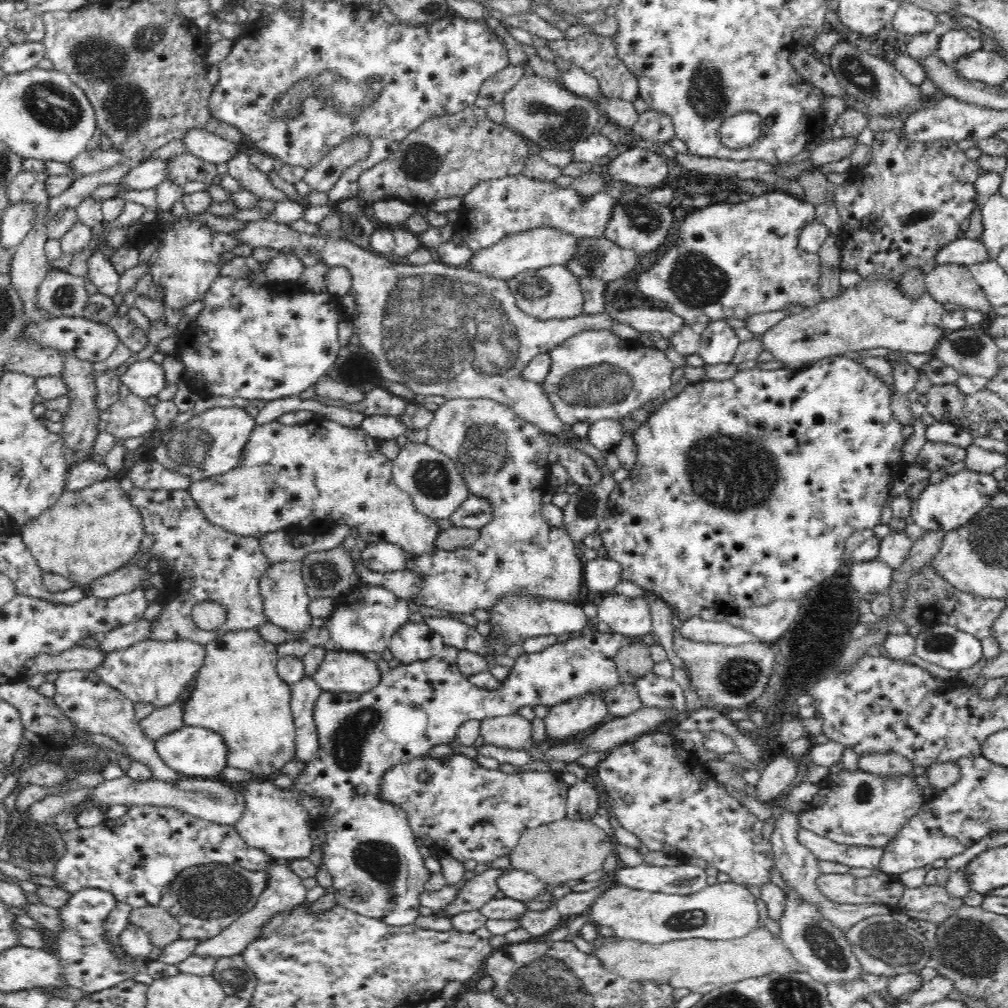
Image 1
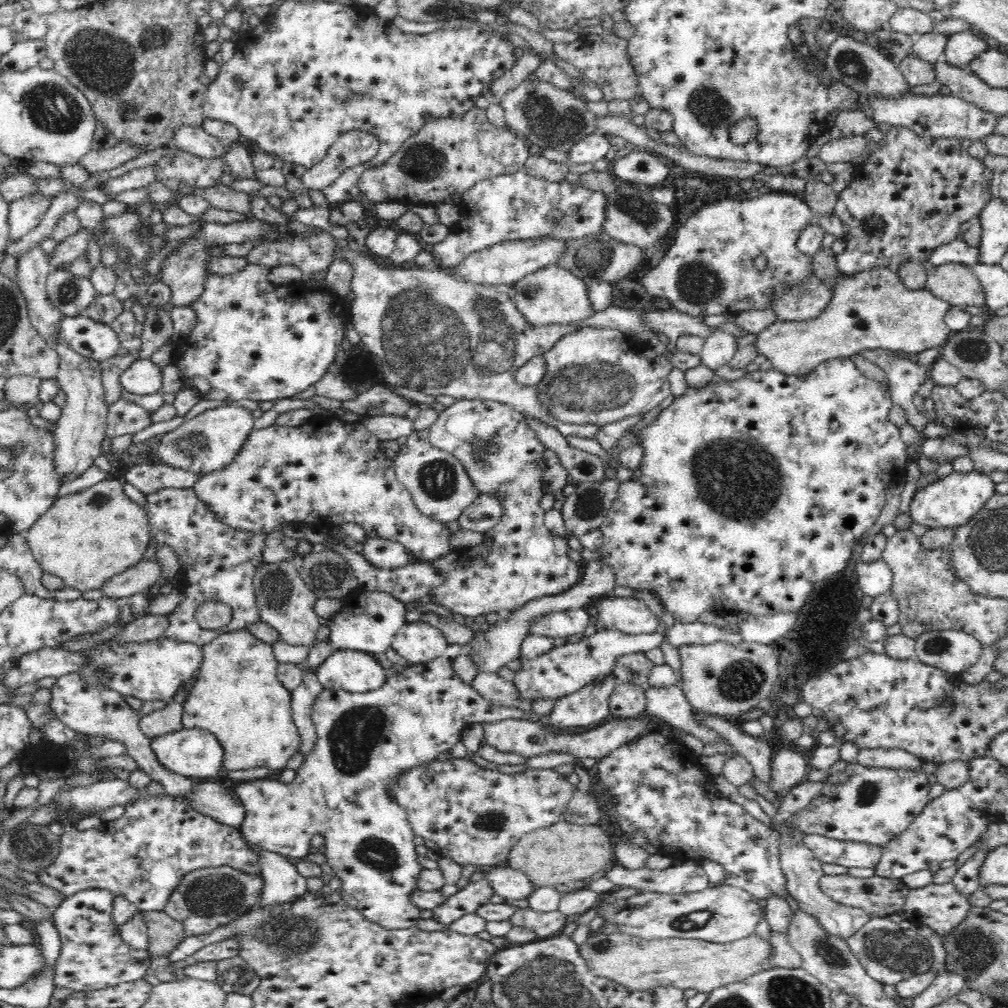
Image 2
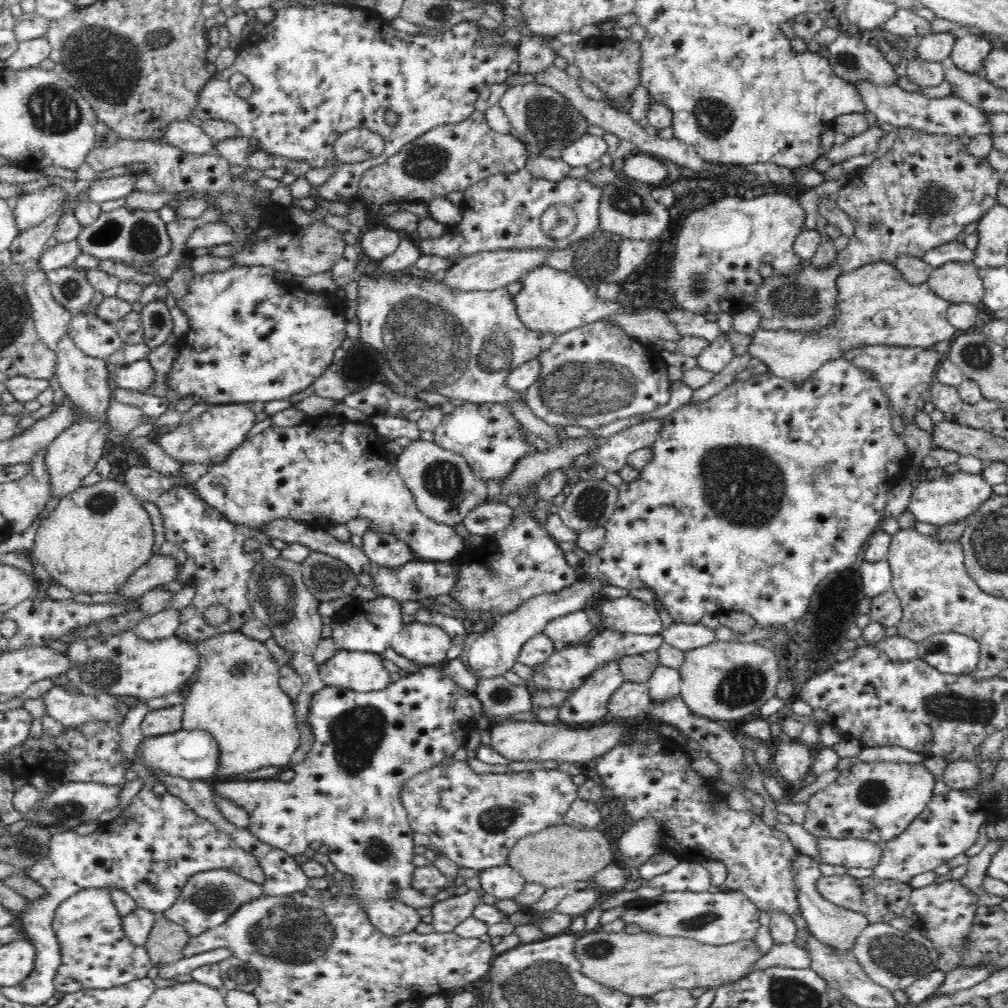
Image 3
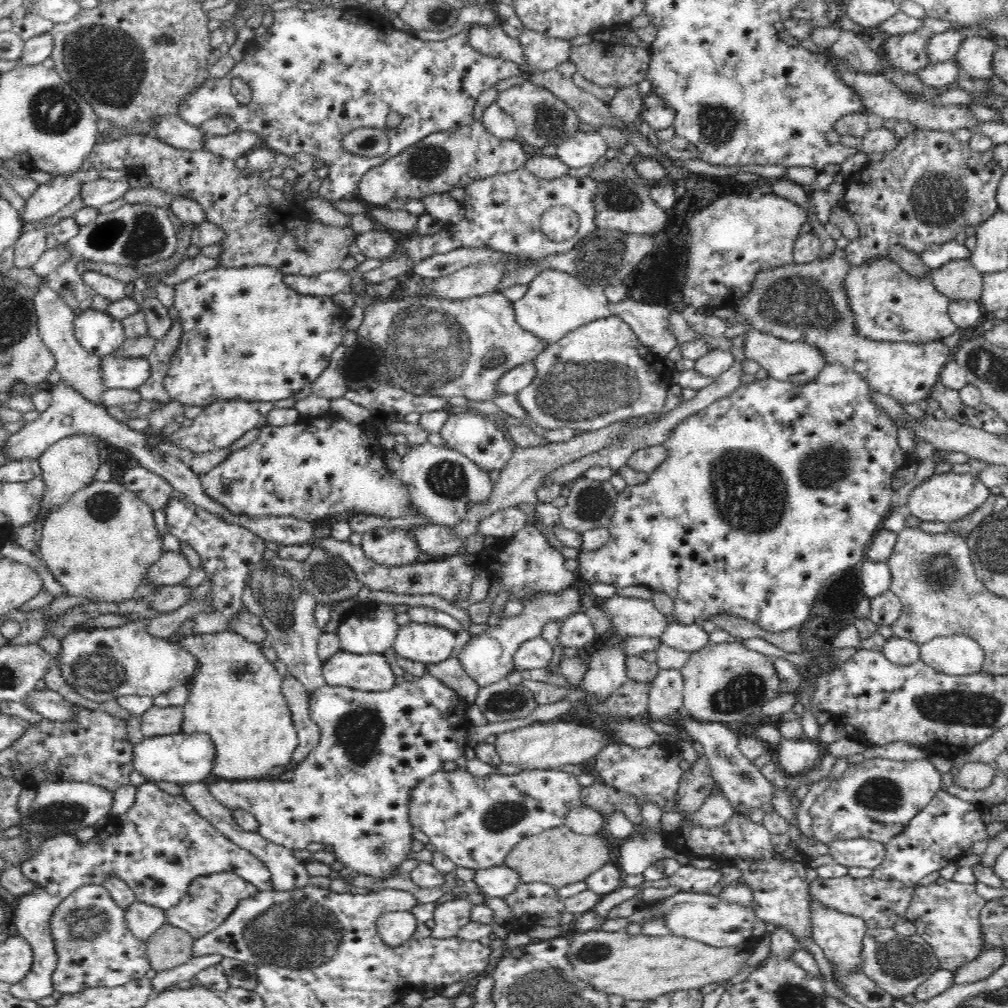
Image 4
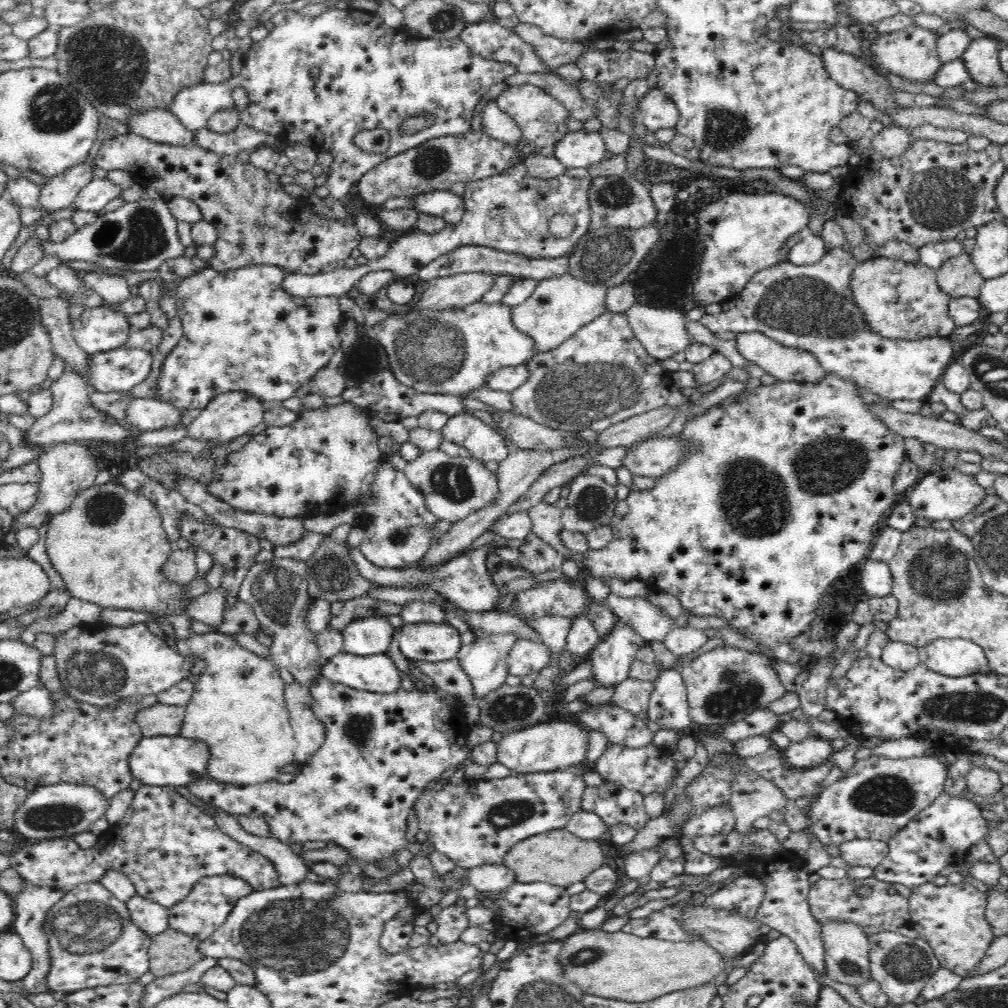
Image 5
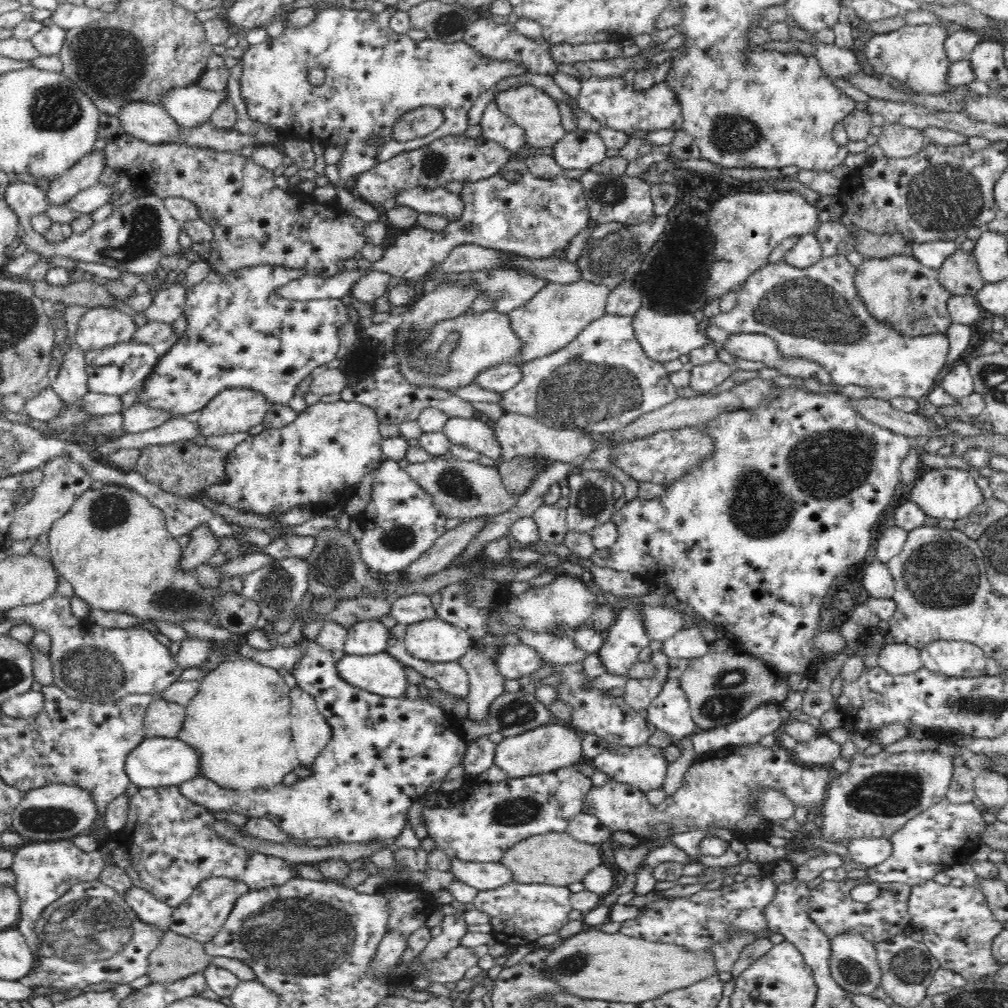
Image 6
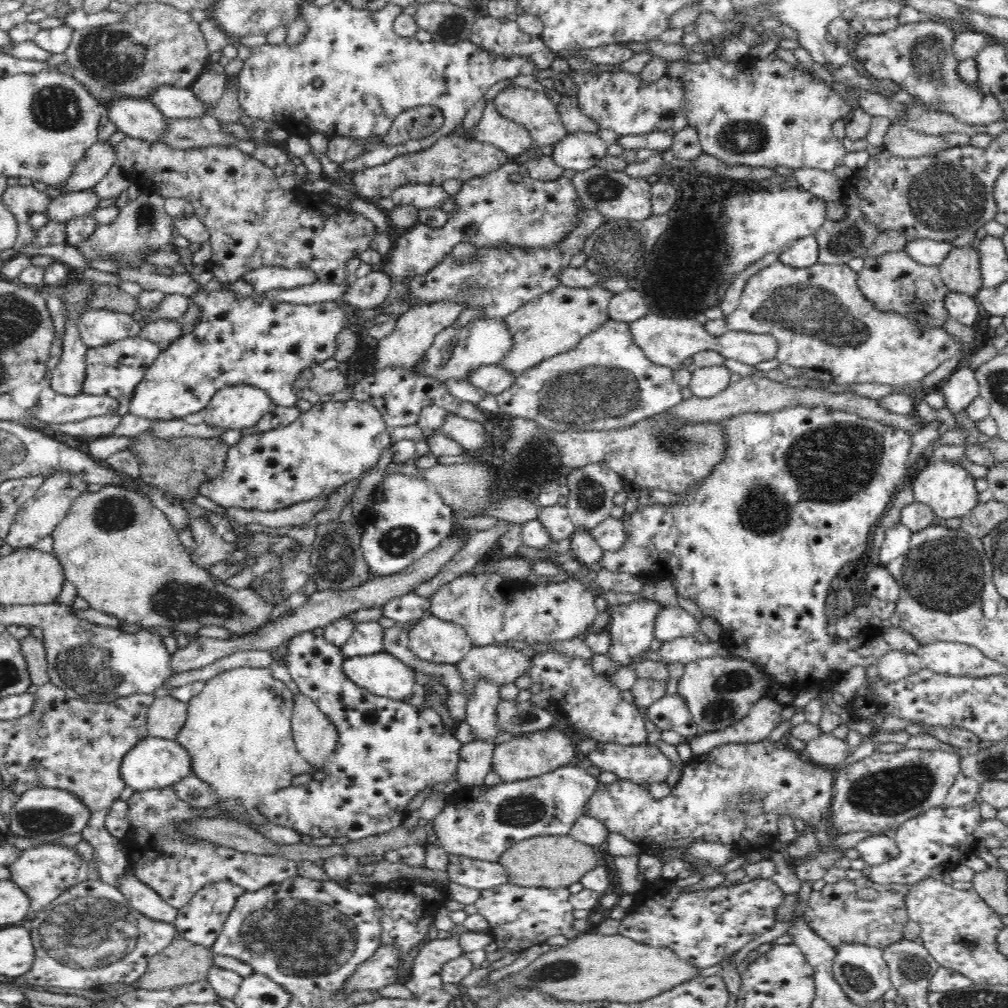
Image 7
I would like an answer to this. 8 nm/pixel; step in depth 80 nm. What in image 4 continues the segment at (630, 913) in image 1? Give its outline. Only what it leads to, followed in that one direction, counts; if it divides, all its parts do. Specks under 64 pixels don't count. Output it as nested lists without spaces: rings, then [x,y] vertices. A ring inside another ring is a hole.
[[[681,891],[674,896],[668,897],[664,904],[649,913],[646,913],[643,909],[645,903],[643,902],[625,922],[640,922],[644,918],[663,916],[669,930],[676,936],[699,940],[714,948],[739,947],[740,945],[752,946],[766,932],[766,923],[758,919],[753,907],[746,908],[728,903],[728,901],[718,897],[718,891],[711,895]]]

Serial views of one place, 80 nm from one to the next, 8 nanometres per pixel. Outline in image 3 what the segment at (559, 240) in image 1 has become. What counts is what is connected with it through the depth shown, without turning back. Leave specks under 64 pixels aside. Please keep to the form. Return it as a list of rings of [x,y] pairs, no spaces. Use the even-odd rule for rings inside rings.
[[[530,249],[525,251],[495,250],[476,253],[464,257],[449,271],[446,271],[441,276],[437,276],[436,281],[448,285],[454,291],[493,291],[518,281],[524,272],[532,270],[532,266],[538,266],[551,251],[550,249],[540,249],[539,251]]]

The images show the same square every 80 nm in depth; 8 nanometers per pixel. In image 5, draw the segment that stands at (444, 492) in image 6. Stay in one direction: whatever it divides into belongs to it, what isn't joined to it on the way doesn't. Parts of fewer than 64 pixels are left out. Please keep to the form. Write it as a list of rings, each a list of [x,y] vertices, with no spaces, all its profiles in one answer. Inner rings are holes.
[[[440,449],[425,452],[415,460],[408,461],[403,471],[408,480],[425,496],[428,510],[451,523],[489,507],[499,495],[497,473],[484,467],[482,461],[452,457]]]

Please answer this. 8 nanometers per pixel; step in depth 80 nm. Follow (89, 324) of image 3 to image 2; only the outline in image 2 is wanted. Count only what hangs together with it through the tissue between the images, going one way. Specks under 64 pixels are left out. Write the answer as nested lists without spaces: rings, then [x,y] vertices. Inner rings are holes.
[[[88,315],[64,317],[59,338],[74,351],[94,360],[108,360],[120,350],[120,338],[112,325],[94,320]]]

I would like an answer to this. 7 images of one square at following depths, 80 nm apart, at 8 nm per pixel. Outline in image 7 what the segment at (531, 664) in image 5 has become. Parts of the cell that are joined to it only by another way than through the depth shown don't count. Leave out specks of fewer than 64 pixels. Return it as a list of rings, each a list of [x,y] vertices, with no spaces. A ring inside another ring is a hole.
[[[498,646],[475,647],[468,652],[456,669],[464,679],[462,693],[467,703],[475,696],[477,682],[482,679],[486,683],[494,683],[499,687],[514,683],[514,680],[528,670],[528,662],[532,655],[524,656],[514,648],[500,648]]]

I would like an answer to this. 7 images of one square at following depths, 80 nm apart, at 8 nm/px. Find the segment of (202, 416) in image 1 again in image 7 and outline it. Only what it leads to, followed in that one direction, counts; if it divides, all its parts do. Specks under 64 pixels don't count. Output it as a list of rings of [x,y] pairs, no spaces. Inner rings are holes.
[[[244,383],[232,384],[214,394],[204,409],[205,422],[226,431],[242,430],[254,426],[274,406],[265,390]]]

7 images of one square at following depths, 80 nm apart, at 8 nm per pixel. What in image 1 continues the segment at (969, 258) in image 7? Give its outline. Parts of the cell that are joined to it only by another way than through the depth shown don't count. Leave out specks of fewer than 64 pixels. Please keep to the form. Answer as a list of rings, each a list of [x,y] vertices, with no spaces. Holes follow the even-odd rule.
[[[937,264],[934,270],[925,274],[926,293],[934,300],[942,304],[959,304],[970,310],[981,310],[984,315],[993,310],[990,301],[981,289],[981,286],[973,278],[969,267],[958,264]]]

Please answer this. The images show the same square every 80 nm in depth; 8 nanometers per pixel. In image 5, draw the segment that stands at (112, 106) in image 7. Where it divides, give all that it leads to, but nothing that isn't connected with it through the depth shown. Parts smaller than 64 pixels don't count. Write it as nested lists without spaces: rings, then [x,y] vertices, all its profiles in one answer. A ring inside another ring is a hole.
[[[162,108],[147,109],[133,115],[127,122],[128,132],[154,143],[192,146],[194,132],[187,130],[176,116]]]

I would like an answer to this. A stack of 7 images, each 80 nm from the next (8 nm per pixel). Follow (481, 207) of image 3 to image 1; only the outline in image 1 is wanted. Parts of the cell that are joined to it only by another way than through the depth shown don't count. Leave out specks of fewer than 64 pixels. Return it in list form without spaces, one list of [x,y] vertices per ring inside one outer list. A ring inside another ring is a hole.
[[[523,173],[484,180],[463,196],[455,236],[449,244],[437,246],[433,252],[439,262],[461,266],[476,252],[496,245],[508,236],[532,232],[538,228],[556,229],[578,238],[600,240],[615,204],[616,199],[604,191],[584,196],[571,185],[560,187],[554,181],[540,182]]]

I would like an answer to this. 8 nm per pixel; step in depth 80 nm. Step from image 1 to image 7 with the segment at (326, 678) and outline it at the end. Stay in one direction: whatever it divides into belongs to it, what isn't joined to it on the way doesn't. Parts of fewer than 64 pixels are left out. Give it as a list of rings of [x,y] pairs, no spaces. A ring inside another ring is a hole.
[[[387,649],[369,656],[356,656],[344,659],[343,669],[346,676],[360,688],[364,688],[376,696],[388,697],[392,700],[408,701],[420,691],[416,683],[416,672],[412,665],[402,662],[397,653]]]

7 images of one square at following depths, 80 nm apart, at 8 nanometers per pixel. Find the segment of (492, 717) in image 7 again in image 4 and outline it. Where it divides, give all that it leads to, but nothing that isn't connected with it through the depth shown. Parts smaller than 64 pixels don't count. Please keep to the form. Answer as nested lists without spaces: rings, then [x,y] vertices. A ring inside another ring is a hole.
[[[574,585],[565,589],[560,596],[544,596],[532,604],[525,605],[521,616],[510,620],[504,620],[502,617],[497,627],[488,626],[487,630],[472,637],[472,640],[457,655],[458,661],[468,676],[476,681],[479,689],[490,686],[496,681],[505,679],[513,671],[513,658],[522,642],[540,637],[546,622],[569,618],[581,609],[580,592]]]

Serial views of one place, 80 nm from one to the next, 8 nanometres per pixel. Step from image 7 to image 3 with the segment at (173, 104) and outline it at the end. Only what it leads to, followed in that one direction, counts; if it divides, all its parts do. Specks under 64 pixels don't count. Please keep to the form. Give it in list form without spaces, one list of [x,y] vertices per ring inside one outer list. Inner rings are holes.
[[[285,1],[281,7],[276,7],[275,17],[259,32],[252,34],[246,39],[237,51],[237,57],[234,64],[227,68],[225,71],[214,73],[211,79],[208,80],[207,86],[201,90],[201,94],[197,97],[197,106],[192,110],[191,119],[196,119],[195,123],[206,121],[209,119],[227,121],[228,123],[236,124],[240,134],[244,137],[254,138],[258,140],[259,147],[262,151],[269,153],[270,155],[280,155],[290,160],[306,161],[312,168],[333,168],[335,172],[330,176],[329,181],[325,187],[322,188],[316,195],[326,200],[335,200],[345,202],[346,204],[352,203],[358,195],[359,184],[361,176],[373,167],[379,166],[387,162],[392,156],[395,156],[398,152],[402,151],[402,148],[406,144],[413,143],[418,140],[420,136],[424,136],[426,132],[438,128],[438,126],[446,126],[446,124],[460,124],[464,120],[468,120],[475,112],[475,104],[480,94],[484,89],[493,86],[494,84],[503,84],[506,78],[514,76],[519,73],[520,55],[517,49],[510,47],[490,47],[490,45],[484,45],[482,41],[478,41],[478,32],[482,28],[474,21],[464,20],[459,23],[454,23],[451,27],[451,31],[436,36],[419,36],[418,34],[408,34],[406,32],[398,31],[391,27],[390,21],[382,18],[375,10],[369,10],[360,8],[355,5],[347,4],[334,4],[332,2],[320,3],[315,6],[299,5],[296,2]],[[235,72],[244,74],[252,83],[254,91],[252,96],[246,98],[238,98],[236,94],[231,91],[228,79]],[[387,110],[392,110],[400,117],[400,122],[396,126],[390,126],[386,124],[384,116]],[[354,128],[366,128],[376,132],[384,138],[386,148],[384,154],[379,158],[372,158],[364,160],[363,162],[352,163],[340,163],[336,153],[334,153],[334,144],[338,141],[338,138]]]

